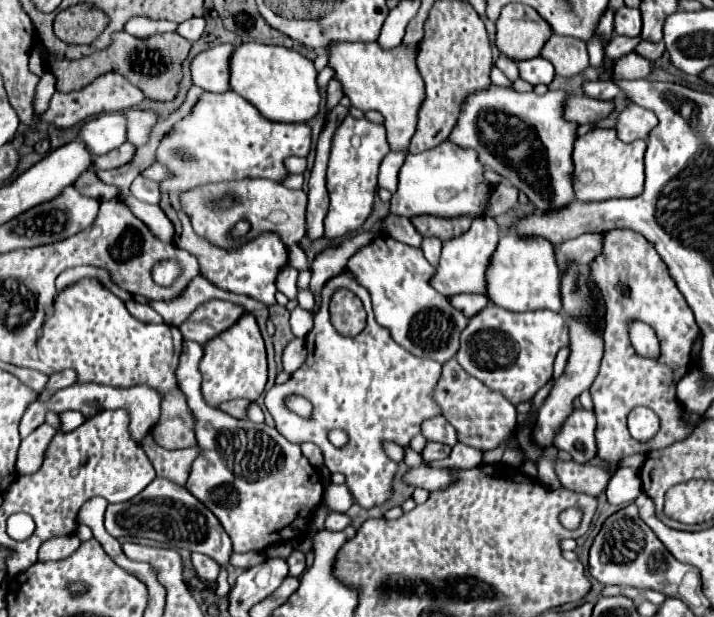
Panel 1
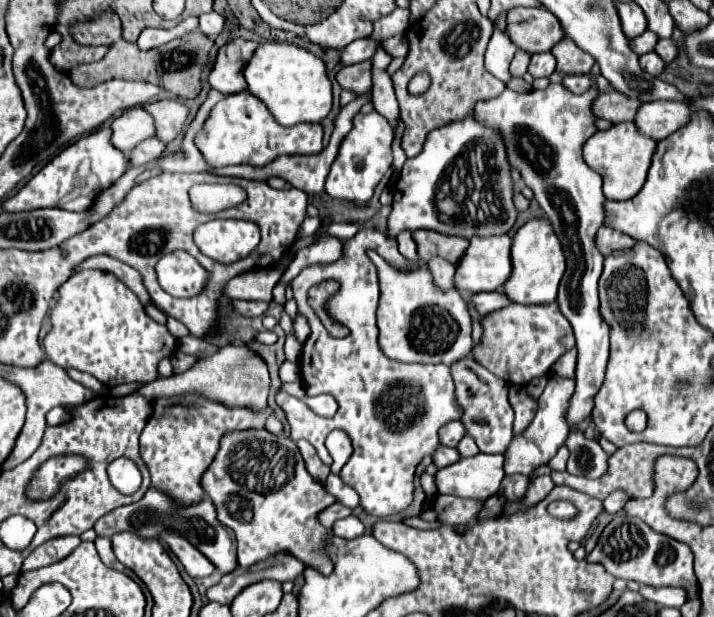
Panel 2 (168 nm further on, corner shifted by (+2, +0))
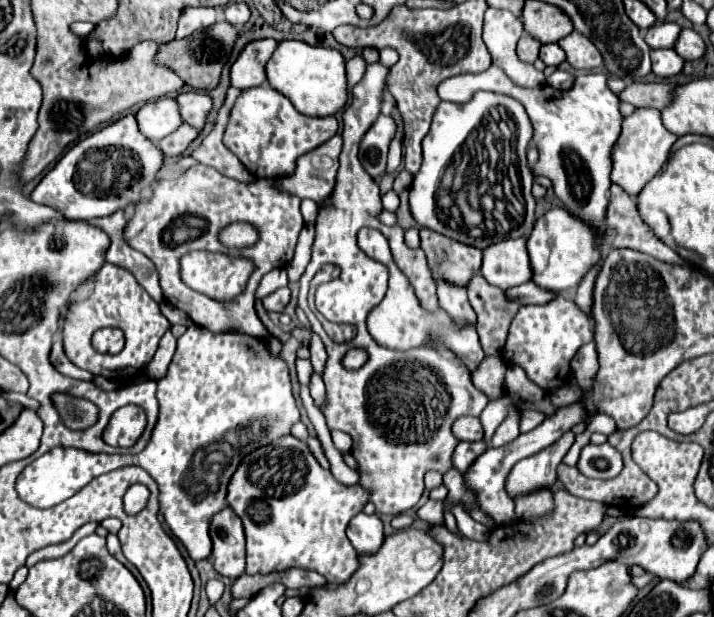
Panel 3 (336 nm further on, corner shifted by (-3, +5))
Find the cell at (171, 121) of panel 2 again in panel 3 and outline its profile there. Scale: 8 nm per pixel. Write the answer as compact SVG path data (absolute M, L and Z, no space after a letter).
M182 92L176 96L180 108L182 108L182 118L190 126L204 128L206 116L212 110L212 98L208 94L200 92Z

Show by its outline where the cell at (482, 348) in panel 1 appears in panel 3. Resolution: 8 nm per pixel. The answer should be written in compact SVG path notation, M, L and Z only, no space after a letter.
M558 296L552 304L544 306L522 306L510 326L506 340L504 358L512 364L520 364L528 378L542 390L554 390L568 382L570 360L580 346L594 340L590 318L568 298Z

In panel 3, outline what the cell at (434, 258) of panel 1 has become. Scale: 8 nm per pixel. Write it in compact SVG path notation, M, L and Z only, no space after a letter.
M438 284L438 298L444 312L454 320L456 328L476 324L476 314L468 302L466 288L454 288L454 284Z

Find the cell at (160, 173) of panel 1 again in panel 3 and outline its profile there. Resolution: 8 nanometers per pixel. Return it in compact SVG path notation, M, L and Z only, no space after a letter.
M336 134L326 144L318 146L314 152L300 156L294 176L280 178L274 182L274 186L292 196L310 198L320 204L334 190L340 150L342 150L342 136Z

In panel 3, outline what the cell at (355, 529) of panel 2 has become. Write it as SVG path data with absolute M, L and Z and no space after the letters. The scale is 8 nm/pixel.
M358 514L350 520L348 530L346 530L352 546L356 548L356 552L360 552L360 556L372 556L378 552L378 548L384 542L384 526L382 520L374 514Z

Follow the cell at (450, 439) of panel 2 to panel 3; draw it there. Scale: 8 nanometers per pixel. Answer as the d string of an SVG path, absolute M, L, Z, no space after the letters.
M464 416L454 422L454 436L458 436L458 440L466 440L466 442L484 440L484 428L478 418Z

